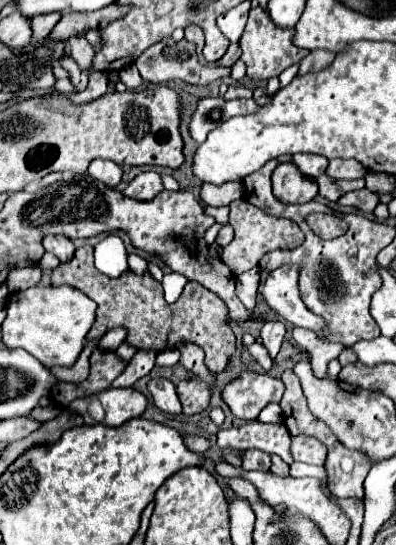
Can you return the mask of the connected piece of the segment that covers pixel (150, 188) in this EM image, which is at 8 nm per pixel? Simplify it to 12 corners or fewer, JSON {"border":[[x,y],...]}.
{"border":[[139,173],[123,195],[135,201],[151,201],[163,191],[161,175]]}

